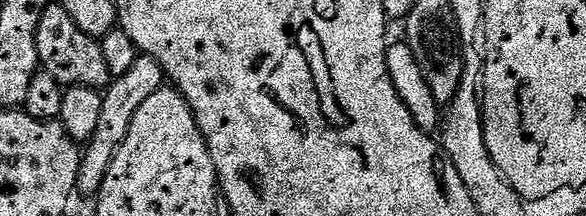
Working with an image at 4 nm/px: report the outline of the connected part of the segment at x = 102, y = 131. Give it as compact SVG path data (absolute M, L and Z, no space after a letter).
M140 54L131 65L130 72L126 72L126 76L118 76L108 83L108 89L103 91L102 116L98 116L98 128L82 150L80 171L76 177L76 189L81 195L99 195L100 186L112 167L114 156L122 140L126 140L126 132L130 132L134 112L142 108L143 102L149 96L154 96L154 92L161 90L165 82L164 68L158 64L158 60L154 60L149 54Z

